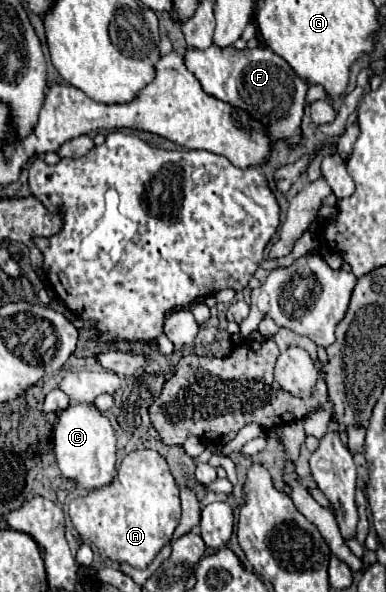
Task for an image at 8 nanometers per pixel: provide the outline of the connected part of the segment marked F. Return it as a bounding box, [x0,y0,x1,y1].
[184,45,308,143]

